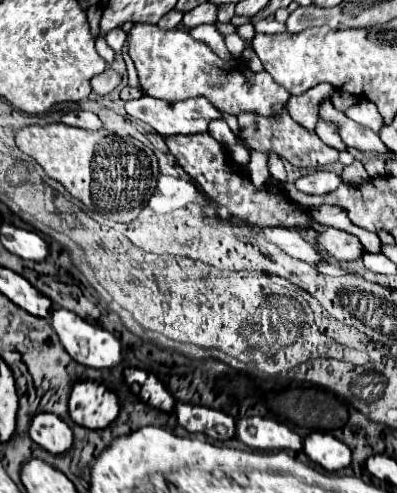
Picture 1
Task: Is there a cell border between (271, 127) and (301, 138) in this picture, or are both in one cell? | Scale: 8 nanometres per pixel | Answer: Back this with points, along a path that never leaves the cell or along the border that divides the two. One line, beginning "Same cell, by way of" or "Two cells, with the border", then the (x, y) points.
Same cell, by way of (285, 134)

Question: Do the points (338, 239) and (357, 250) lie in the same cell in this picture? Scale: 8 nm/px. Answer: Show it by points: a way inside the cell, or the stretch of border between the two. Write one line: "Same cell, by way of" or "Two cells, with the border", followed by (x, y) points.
Same cell, by way of (345, 250)

